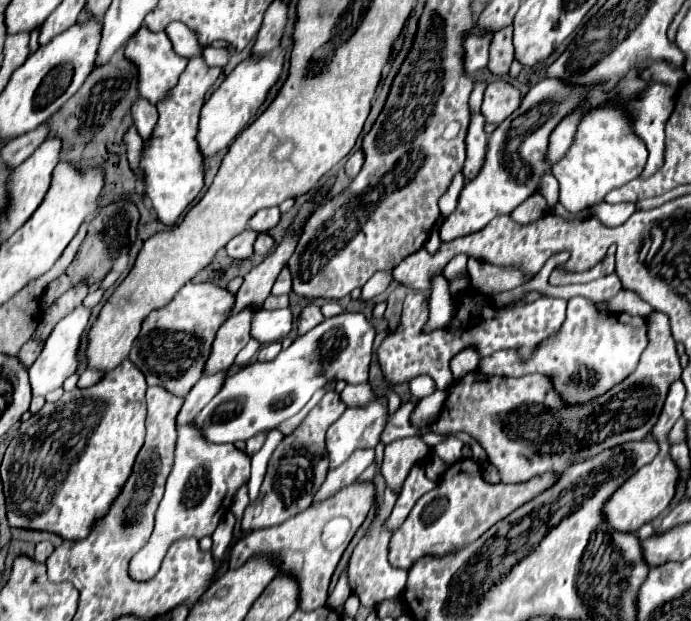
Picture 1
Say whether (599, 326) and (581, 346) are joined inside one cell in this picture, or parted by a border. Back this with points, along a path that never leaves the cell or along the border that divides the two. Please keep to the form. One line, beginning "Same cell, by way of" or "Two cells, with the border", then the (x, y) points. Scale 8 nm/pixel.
Same cell, by way of (590, 326)

